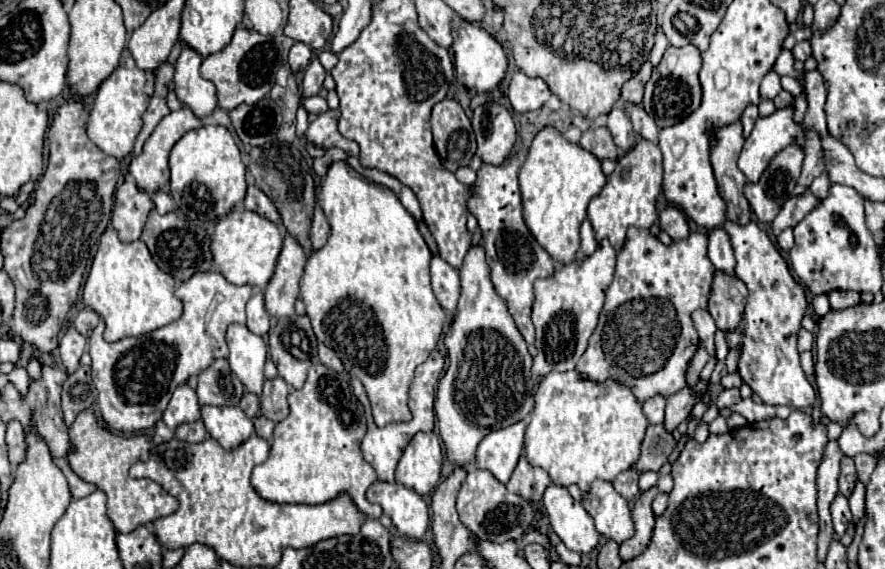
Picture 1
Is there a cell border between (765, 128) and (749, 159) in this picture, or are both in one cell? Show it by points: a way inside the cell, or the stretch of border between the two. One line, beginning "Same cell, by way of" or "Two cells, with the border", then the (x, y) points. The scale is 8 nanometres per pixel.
Same cell, by way of (763, 144)

